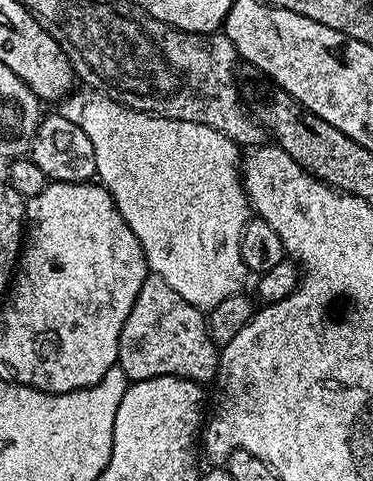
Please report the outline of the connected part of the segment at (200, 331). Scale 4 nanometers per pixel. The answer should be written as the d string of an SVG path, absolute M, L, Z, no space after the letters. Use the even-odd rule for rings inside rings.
M148 274L121 329L117 366L131 381L166 375L204 381L216 378L218 365L219 351L208 335L204 312L185 301L177 289L169 289L162 277Z

